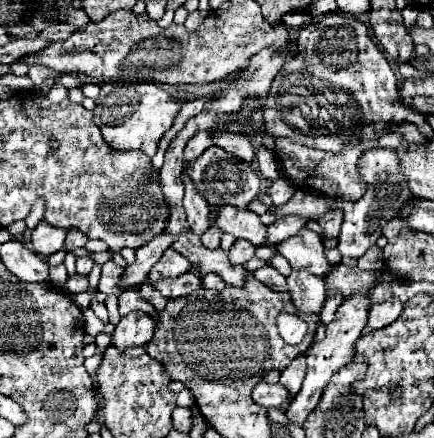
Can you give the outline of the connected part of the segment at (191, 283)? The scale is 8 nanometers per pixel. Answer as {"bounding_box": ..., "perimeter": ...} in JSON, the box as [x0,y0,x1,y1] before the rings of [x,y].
{"bounding_box":[150,272,202,300],"perimeter":[[[190,272],[176,276],[176,278],[162,278],[156,282],[150,282],[162,296],[166,296],[168,300],[174,300],[178,296],[186,296],[194,290],[198,290],[202,286],[202,280]]]}

